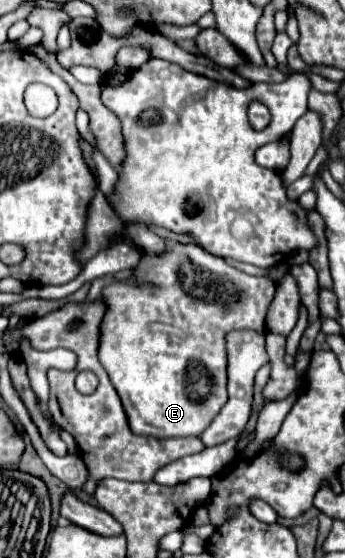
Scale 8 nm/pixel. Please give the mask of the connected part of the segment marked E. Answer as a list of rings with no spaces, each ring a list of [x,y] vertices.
[[[176,245],[158,257],[144,255],[136,267],[136,277],[140,281],[152,283],[154,287],[118,283],[104,289],[102,297],[108,305],[108,311],[100,327],[100,363],[118,391],[130,429],[136,435],[156,439],[200,437],[228,401],[224,335],[232,329],[256,329],[258,333],[264,333],[266,309],[274,297],[276,285],[268,277],[248,275],[196,245]]]

